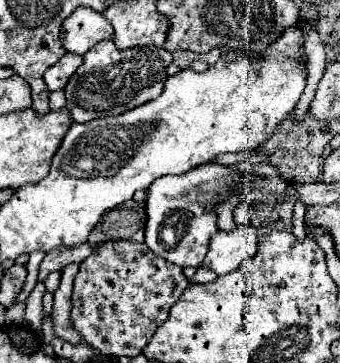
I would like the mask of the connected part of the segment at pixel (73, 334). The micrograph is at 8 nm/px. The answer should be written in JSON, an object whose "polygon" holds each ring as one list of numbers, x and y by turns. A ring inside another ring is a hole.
{"polygon":[[69,264,63,268,61,286,55,290,55,304,53,304,53,312,51,312,55,334,73,344,81,342,81,336,73,328,73,322,71,322,71,290,73,290,73,278,75,278,77,270,79,270,79,264]]}

